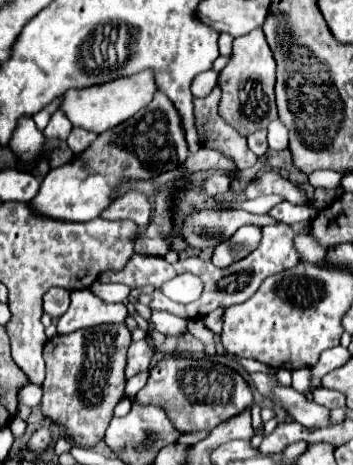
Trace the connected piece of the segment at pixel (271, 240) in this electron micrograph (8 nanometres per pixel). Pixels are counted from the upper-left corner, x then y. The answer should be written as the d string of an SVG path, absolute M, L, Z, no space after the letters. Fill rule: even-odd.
M279 222L275 226L265 226L261 244L247 258L243 258L239 262L233 262L227 268L217 268L211 262L205 262L205 260L201 260L197 256L189 256L189 260L179 260L175 264L169 264L163 258L151 258L149 260L149 258L133 256L125 268L141 268L141 274L157 274L155 276L155 290L151 294L147 294L147 296L139 296L141 304L151 306L155 310L171 312L171 314L181 316L185 320L191 320L191 318L201 318L201 316L205 316L205 314L209 314L209 312L213 312L217 308L227 308L227 306L233 306L233 304L239 304L239 302L251 298L251 294L255 294L255 290L261 286L261 282L263 282L263 278L267 278L267 274L277 274L279 270L289 270L291 266L295 266L295 262L299 262L299 256L295 254L293 238L295 238L295 232L287 224ZM183 272L191 272L191 274L195 274L195 276L199 276L203 280L201 298L191 302L191 304L177 304L177 302L169 300L161 292L161 286L167 280L171 280L171 278L175 278L177 274L183 274Z

